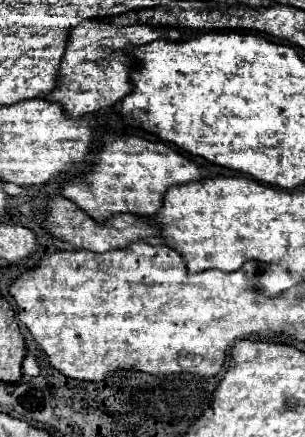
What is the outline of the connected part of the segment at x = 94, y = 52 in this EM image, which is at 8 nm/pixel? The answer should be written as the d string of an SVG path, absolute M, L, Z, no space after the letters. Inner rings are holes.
M84 20L78 26L68 28L68 42L60 62L56 88L42 98L60 104L66 116L72 116L74 120L114 106L130 92L130 68L134 68L134 58L124 52L124 46L142 46L156 38L178 40L180 32L174 28L150 28L146 24L116 28L106 20Z

